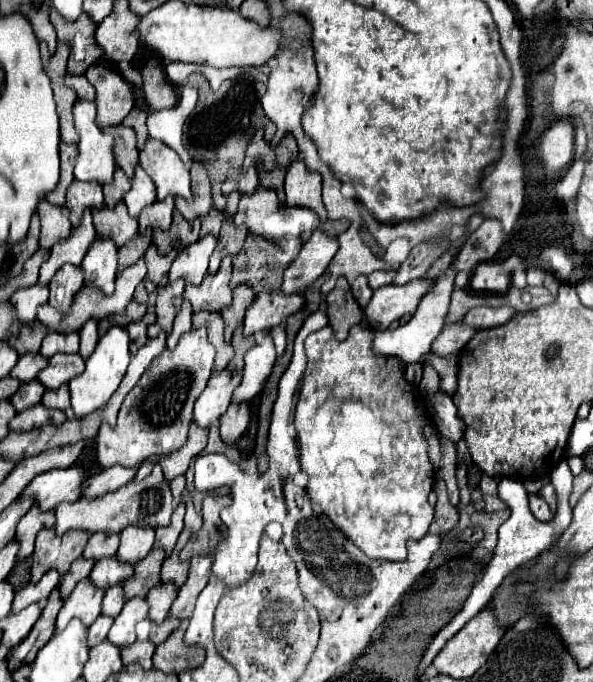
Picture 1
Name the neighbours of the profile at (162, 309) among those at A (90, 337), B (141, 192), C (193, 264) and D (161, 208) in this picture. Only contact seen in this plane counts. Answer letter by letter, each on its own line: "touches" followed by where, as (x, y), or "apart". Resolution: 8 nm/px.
A: apart
B: apart
C: touches (178, 279)
D: apart

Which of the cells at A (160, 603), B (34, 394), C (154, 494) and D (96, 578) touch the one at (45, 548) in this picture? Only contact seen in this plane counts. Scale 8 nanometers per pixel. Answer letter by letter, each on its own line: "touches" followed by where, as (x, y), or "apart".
A: apart
B: apart
C: touches (67, 530)
D: apart

